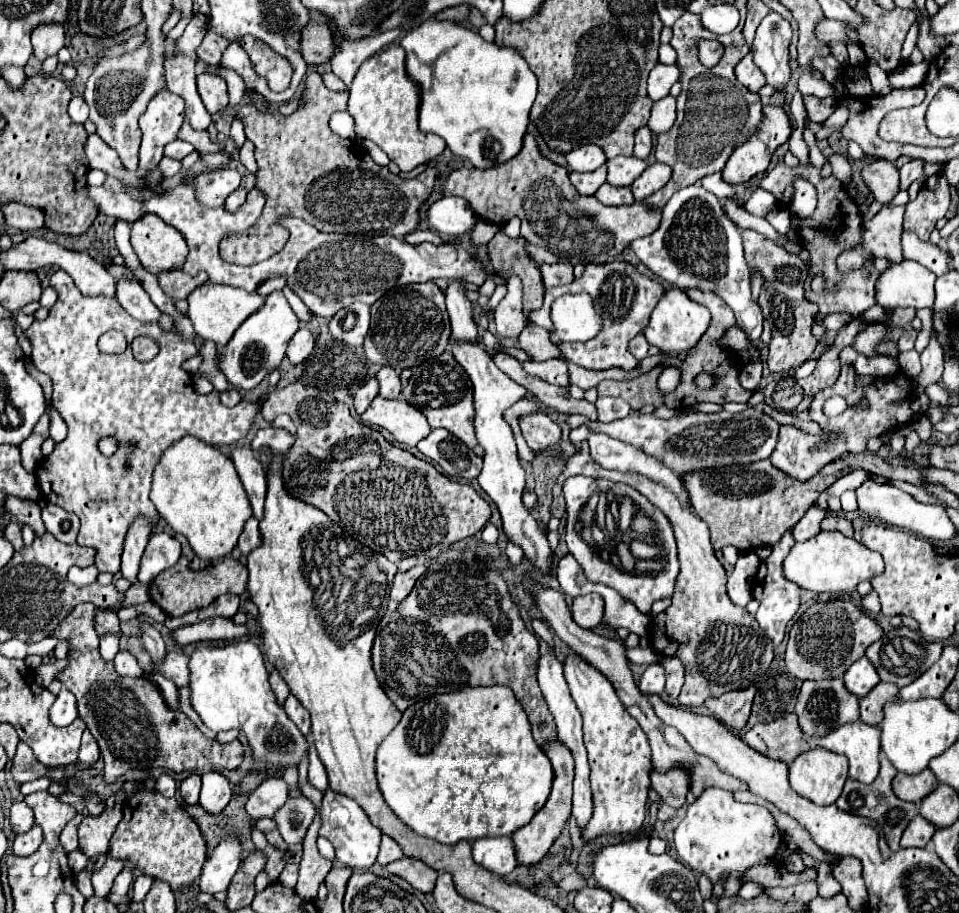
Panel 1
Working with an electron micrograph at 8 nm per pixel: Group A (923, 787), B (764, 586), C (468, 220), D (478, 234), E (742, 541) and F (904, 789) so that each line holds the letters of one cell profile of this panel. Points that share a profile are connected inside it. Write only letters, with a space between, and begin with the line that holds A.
A F
B
C
D
E

